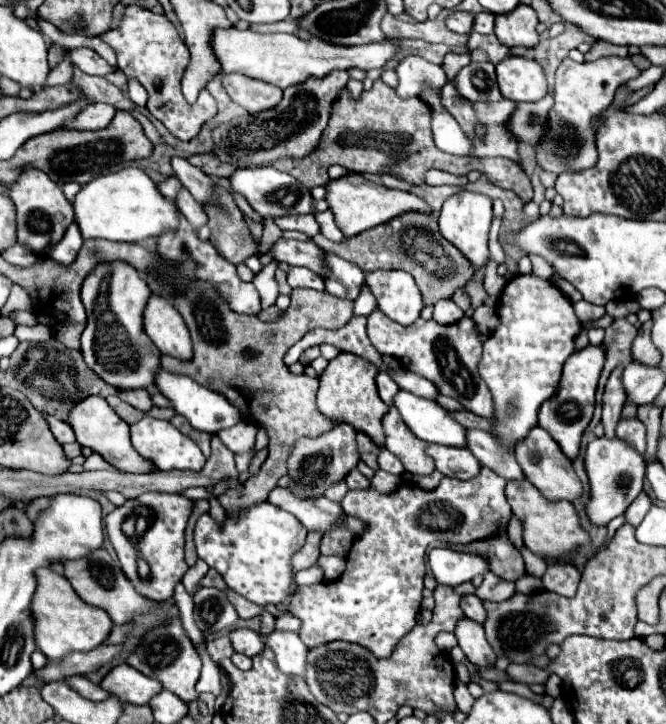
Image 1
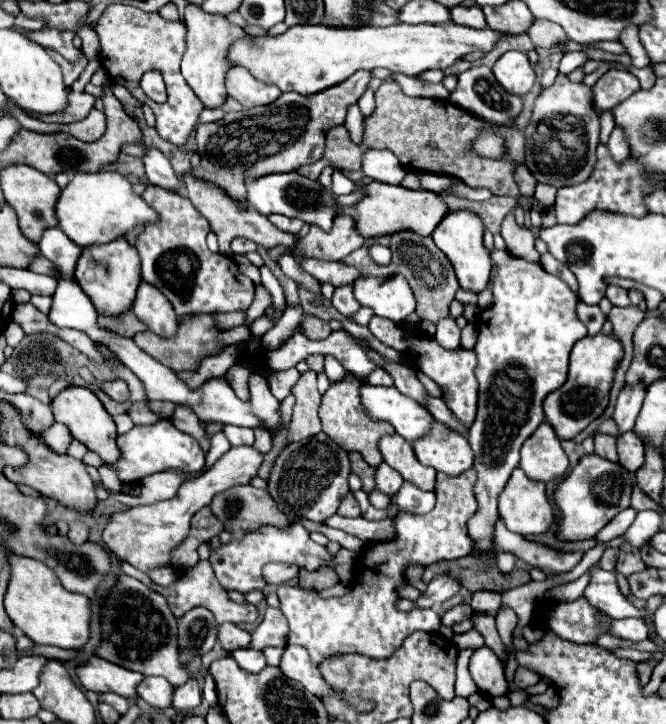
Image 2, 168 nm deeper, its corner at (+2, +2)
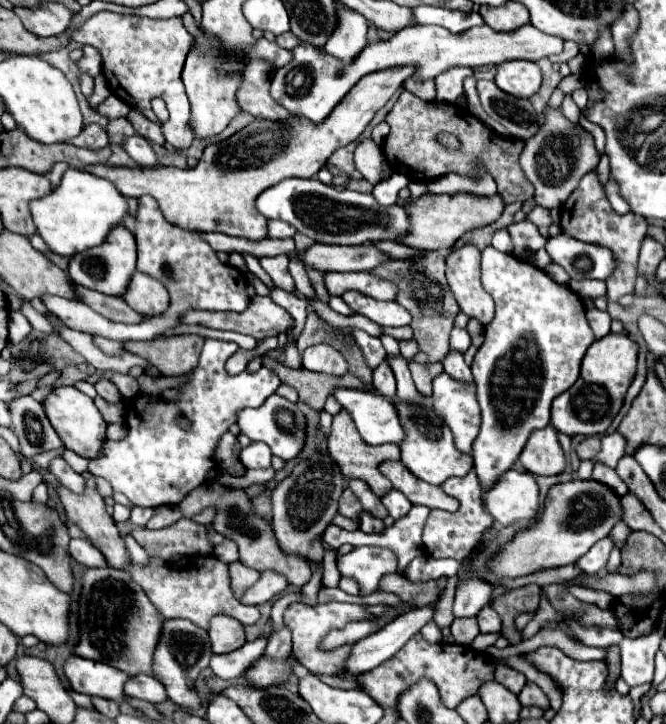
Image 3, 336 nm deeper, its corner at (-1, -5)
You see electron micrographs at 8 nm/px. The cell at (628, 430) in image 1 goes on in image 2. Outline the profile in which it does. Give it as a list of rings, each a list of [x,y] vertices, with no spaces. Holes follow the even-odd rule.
[[[627,432],[625,436],[617,438],[617,452],[619,452],[619,462],[623,468],[629,468],[629,472],[639,470],[645,464],[645,450],[641,440],[633,436],[633,432]]]

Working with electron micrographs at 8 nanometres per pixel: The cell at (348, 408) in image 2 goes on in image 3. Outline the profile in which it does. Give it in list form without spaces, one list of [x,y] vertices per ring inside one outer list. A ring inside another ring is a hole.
[[[340,409],[340,413],[334,415],[334,419],[332,419],[332,429],[330,429],[330,437],[328,437],[328,453],[340,465],[344,477],[364,479],[378,497],[382,497],[386,491],[392,489],[392,483],[388,483],[388,479],[384,479],[384,475],[380,475],[378,465],[386,459],[400,459],[400,447],[396,443],[382,443],[380,447],[368,447],[368,443],[364,443],[364,439],[360,439],[360,433],[356,431],[352,417],[348,417],[348,411],[344,411],[344,409]]]

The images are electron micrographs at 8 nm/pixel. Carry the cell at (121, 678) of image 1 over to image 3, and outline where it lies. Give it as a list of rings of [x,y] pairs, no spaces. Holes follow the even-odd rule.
[[[72,655],[64,663],[64,673],[72,685],[74,691],[90,695],[90,697],[102,697],[112,701],[124,701],[124,685],[130,679],[124,675],[124,671],[110,667],[100,661],[90,661],[78,655]]]

